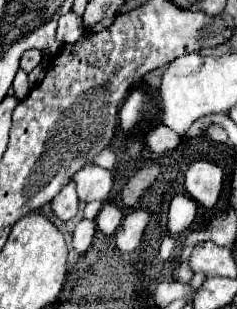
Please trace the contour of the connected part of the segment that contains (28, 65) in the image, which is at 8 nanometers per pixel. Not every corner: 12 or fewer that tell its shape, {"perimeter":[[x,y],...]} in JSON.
{"perimeter":[[29,49],[21,57],[21,69],[31,73],[41,63],[41,51]]}

